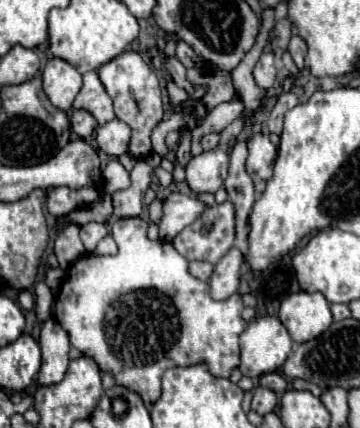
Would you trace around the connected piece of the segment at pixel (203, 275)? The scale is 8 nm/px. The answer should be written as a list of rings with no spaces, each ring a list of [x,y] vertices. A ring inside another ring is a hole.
[[[192,261],[190,263],[190,273],[202,281],[208,281],[210,275],[214,271],[214,265],[208,263],[208,261]]]

